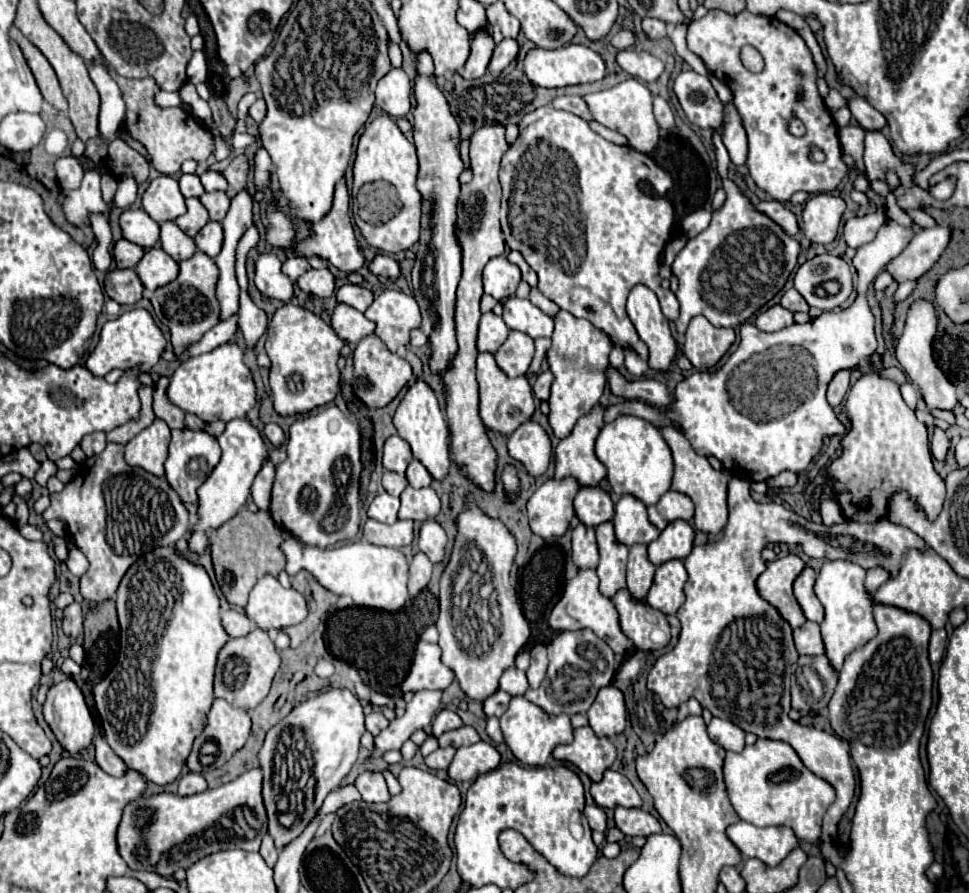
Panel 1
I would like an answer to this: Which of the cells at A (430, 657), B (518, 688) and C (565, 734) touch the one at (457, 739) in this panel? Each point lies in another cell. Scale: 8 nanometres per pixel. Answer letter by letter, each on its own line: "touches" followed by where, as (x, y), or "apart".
A: apart
B: apart
C: apart

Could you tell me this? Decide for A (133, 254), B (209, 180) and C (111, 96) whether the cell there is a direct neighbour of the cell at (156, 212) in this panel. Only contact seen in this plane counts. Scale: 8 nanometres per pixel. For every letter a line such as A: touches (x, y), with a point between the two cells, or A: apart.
A: apart
B: apart
C: apart

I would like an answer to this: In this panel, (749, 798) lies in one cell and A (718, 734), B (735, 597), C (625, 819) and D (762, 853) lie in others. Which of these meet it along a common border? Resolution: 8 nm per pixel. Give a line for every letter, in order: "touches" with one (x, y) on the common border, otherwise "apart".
A: touches (736, 752)
B: touches (811, 772)
C: apart
D: touches (772, 825)

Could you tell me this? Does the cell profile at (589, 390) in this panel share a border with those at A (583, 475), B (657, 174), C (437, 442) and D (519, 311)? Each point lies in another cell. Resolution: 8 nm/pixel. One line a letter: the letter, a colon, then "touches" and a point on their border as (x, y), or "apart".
A: touches (578, 420)
B: touches (591, 324)
C: apart
D: touches (553, 327)

